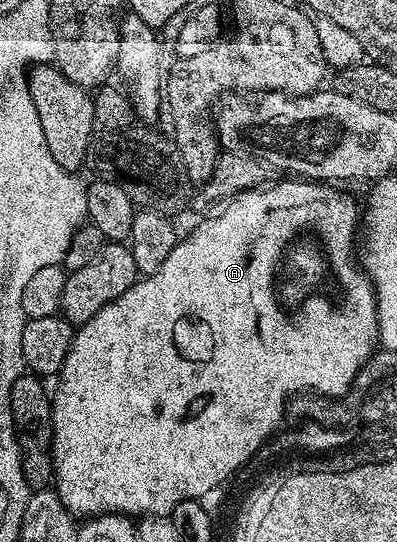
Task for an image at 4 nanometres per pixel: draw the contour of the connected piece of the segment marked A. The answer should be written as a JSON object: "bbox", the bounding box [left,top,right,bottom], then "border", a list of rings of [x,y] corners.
{"bbox":[50,180,379,520],"border":[[[313,180],[286,181],[290,182],[278,182],[275,186],[266,184],[259,189],[244,191],[227,201],[217,211],[219,214],[214,214],[211,218],[204,219],[187,238],[185,235],[178,241],[172,248],[172,253],[169,254],[168,260],[164,260],[164,264],[155,274],[145,275],[141,280],[135,282],[132,288],[128,288],[128,292],[124,292],[120,296],[116,296],[116,300],[104,304],[104,308],[100,308],[100,312],[96,312],[96,316],[92,316],[92,320],[81,323],[75,329],[74,339],[68,348],[68,356],[64,356],[64,364],[56,375],[58,383],[52,386],[52,401],[50,404],[50,426],[54,430],[54,439],[50,445],[54,456],[52,486],[53,489],[57,490],[64,508],[68,508],[71,514],[82,520],[97,518],[100,514],[169,516],[176,508],[176,504],[180,504],[184,500],[192,500],[193,498],[200,499],[206,492],[212,492],[214,482],[219,482],[222,474],[230,474],[230,470],[234,470],[234,466],[238,466],[238,462],[242,462],[242,458],[246,458],[246,454],[250,454],[250,450],[254,450],[254,446],[258,446],[258,442],[262,442],[262,434],[267,434],[270,431],[270,426],[276,425],[278,422],[278,410],[282,410],[282,402],[286,399],[288,392],[293,392],[294,386],[312,386],[322,396],[340,398],[349,393],[356,375],[361,372],[362,367],[369,362],[370,357],[379,349],[378,301],[374,295],[374,285],[371,284],[369,276],[367,276],[365,269],[363,269],[359,259],[356,257],[356,238],[354,242],[354,233],[357,230],[359,233],[360,230],[360,202],[357,202],[352,195],[345,194],[342,191],[345,189],[339,188],[334,184],[315,182]]]}

